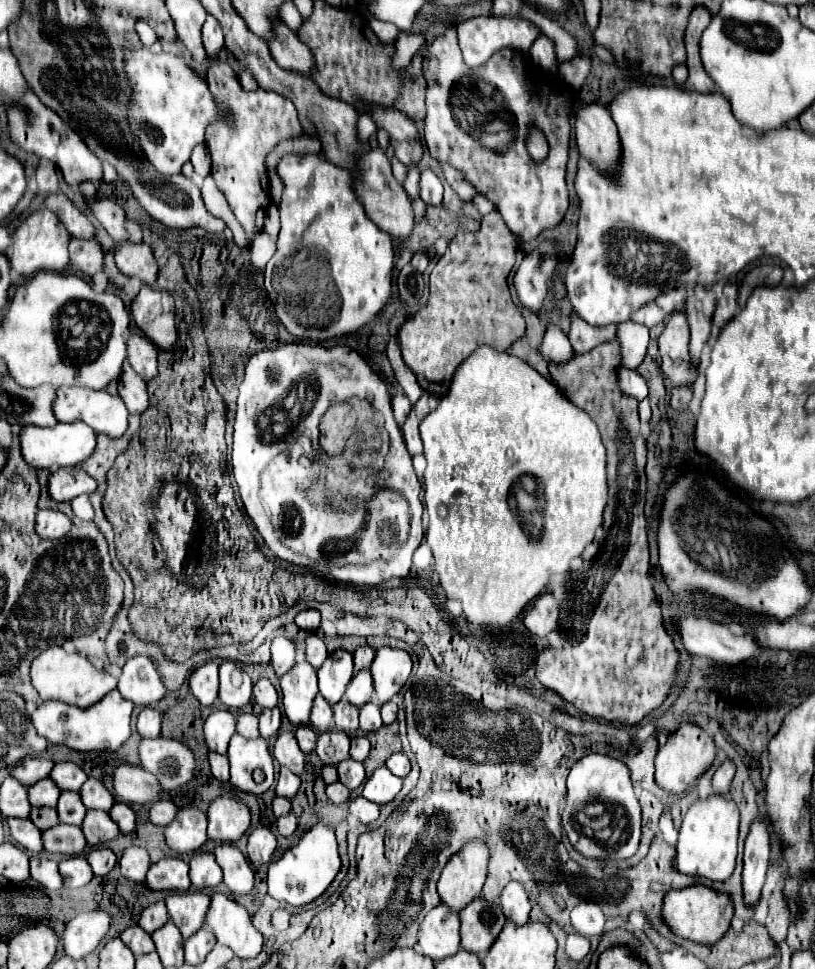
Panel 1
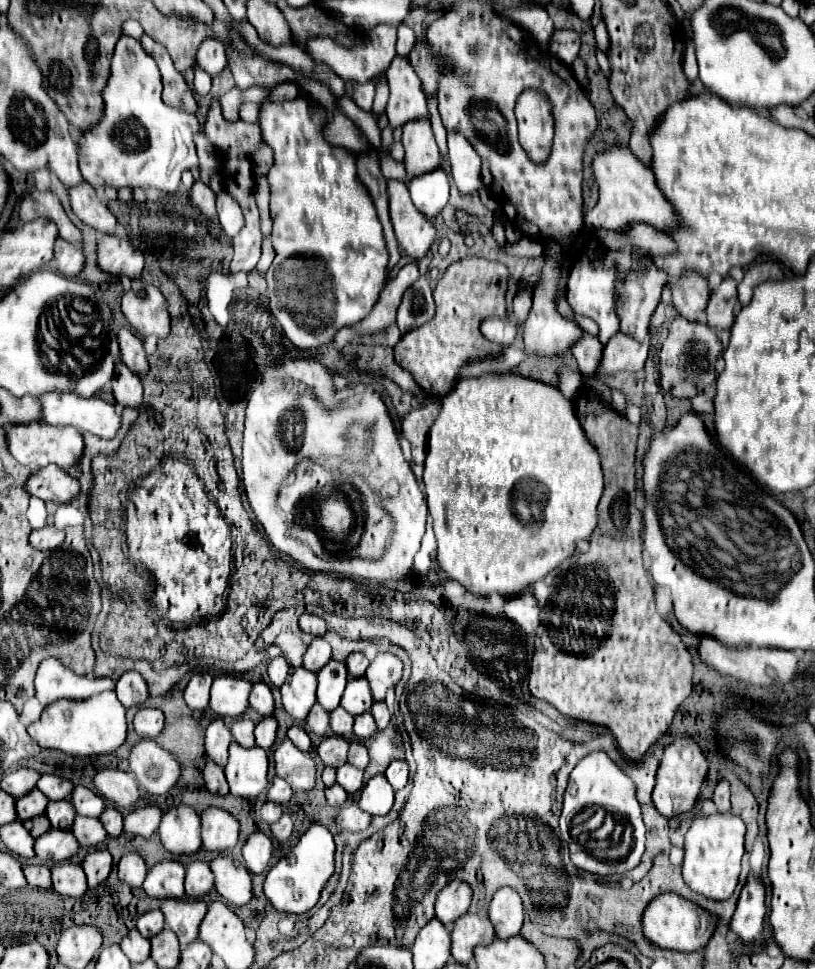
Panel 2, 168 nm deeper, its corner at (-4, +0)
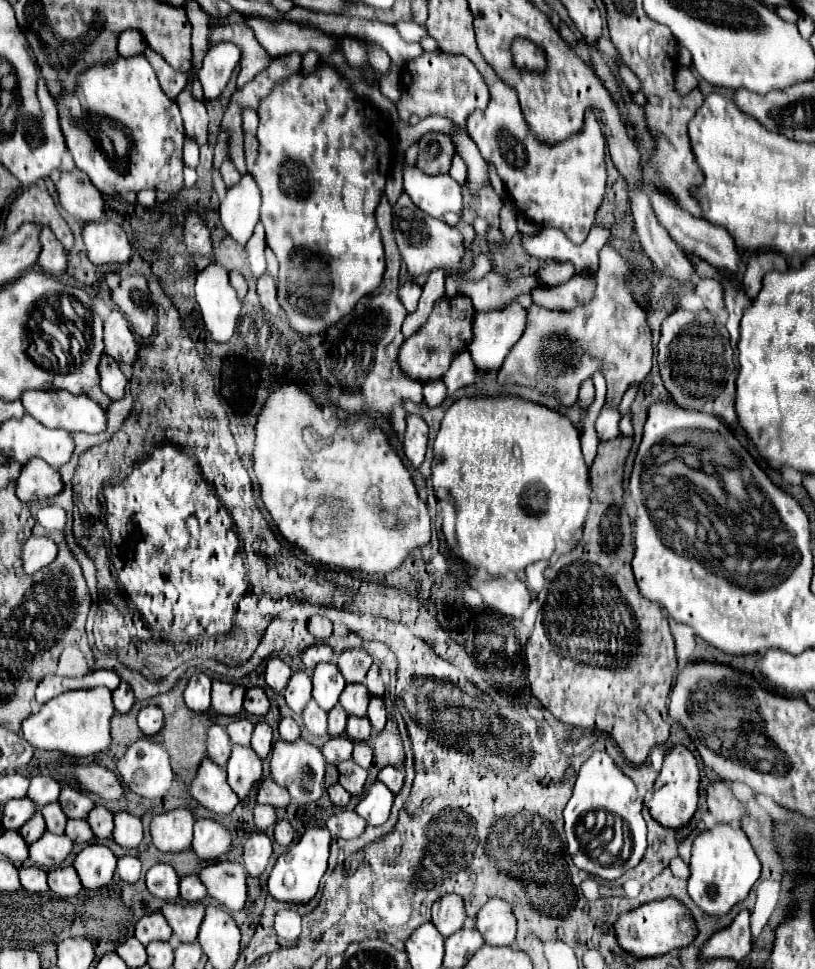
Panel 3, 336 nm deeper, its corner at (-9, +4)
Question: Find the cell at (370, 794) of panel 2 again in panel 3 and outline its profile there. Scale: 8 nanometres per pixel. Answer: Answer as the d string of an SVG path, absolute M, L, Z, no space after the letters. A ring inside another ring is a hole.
M374 782L370 786L370 790L360 798L360 802L358 802L358 806L354 810L370 826L382 826L390 816L392 798L394 798L392 792L382 782Z

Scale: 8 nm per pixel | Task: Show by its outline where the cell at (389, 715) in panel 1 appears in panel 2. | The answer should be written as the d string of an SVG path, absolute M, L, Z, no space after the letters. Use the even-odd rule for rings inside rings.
M375 702L373 708L371 708L371 714L373 714L373 718L375 718L379 730L383 730L385 726L389 726L389 722L391 722L391 714L389 714L389 708L387 708L385 702Z

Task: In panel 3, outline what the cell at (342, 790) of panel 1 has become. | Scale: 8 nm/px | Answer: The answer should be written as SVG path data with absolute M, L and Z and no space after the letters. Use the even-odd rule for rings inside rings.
M340 784L328 786L328 796L330 796L332 804L336 804L336 806L346 806L348 800L350 800L350 794Z

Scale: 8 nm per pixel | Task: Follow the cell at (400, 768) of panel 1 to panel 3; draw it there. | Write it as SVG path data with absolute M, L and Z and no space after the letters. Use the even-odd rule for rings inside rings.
M384 766L378 774L378 780L384 782L392 794L398 794L402 788L402 782L404 782L404 772L394 766Z

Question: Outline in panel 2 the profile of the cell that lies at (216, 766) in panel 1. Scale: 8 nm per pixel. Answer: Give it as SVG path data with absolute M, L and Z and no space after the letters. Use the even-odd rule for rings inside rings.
M213 760L207 762L207 766L203 770L203 778L205 778L205 786L207 786L209 792L217 792L217 794L227 794L229 792L225 770L221 766L217 766Z

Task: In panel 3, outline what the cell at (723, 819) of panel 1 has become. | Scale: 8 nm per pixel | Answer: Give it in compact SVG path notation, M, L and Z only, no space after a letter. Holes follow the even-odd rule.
M716 824L714 828L698 834L694 840L688 894L706 914L728 914L748 896L754 882L760 878L760 868L760 860L740 828L730 824Z

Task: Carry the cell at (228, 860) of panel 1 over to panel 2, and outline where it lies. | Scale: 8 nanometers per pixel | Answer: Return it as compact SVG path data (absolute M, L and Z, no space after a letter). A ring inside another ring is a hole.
M217 856L211 860L211 870L215 874L215 890L229 904L241 906L253 898L249 870L235 862L231 856Z

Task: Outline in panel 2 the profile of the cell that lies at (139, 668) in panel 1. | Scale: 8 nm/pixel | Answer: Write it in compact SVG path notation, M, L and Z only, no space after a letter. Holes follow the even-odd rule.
M135 670L125 672L125 674L119 678L115 690L117 690L119 702L121 702L125 708L143 704L143 702L149 698L149 686L147 686L147 682L145 682L145 678L143 678L139 672L135 672Z

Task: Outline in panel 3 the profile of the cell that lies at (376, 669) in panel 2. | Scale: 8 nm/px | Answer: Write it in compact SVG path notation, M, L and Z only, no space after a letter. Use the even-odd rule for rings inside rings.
M372 666L370 670L368 670L368 692L372 694L372 696L384 696L384 682L382 682L382 678L380 678L380 674L378 674L378 668L376 666Z

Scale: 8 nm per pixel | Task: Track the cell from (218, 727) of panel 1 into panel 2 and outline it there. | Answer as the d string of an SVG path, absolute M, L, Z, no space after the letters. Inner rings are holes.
M221 718L213 720L207 726L207 732L205 732L207 756L211 760L215 760L219 766L225 766L225 762L227 762L227 748L231 744L231 740L233 740L233 736L231 736L231 730L227 728L227 724Z

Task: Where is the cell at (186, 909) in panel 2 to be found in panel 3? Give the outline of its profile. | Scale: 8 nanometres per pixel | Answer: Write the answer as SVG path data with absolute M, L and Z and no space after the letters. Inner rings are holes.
M166 902L162 906L162 914L168 920L172 934L178 942L194 942L198 936L198 928L204 918L202 904L182 904L182 902Z

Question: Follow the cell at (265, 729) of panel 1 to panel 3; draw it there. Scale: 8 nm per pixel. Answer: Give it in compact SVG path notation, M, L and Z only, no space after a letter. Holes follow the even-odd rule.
M258 722L252 734L252 750L264 760L272 750L272 728L266 722Z

